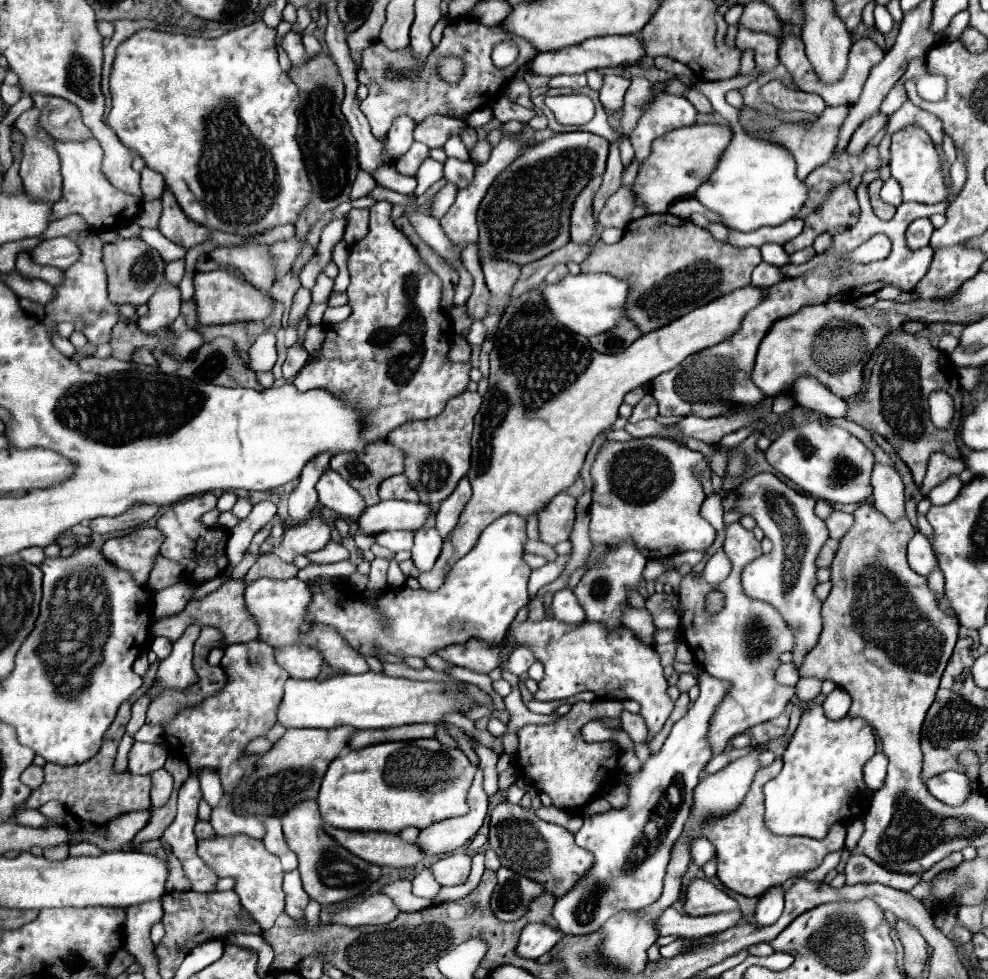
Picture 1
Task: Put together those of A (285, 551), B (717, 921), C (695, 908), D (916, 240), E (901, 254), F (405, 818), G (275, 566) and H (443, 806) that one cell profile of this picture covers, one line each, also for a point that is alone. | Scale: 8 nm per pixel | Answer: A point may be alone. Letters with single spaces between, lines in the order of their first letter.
A
B
C
D
E
F H
G

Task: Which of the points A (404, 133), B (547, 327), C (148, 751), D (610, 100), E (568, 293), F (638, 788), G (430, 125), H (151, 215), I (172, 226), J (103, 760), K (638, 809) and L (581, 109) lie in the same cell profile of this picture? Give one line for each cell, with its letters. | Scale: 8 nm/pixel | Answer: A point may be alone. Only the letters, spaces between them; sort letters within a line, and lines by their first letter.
A
B
C
D
E
F K
G
H
I
J
L

